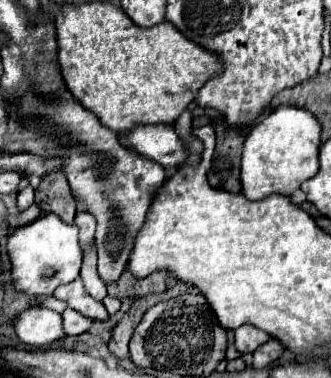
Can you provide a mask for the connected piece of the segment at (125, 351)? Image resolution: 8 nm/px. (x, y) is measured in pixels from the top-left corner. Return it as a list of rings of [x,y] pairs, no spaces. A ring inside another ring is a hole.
[[[175,286],[173,290],[163,292],[163,294],[151,294],[151,296],[143,298],[143,302],[141,302],[139,306],[131,306],[131,310],[119,320],[119,324],[113,328],[113,336],[111,336],[111,342],[109,342],[109,350],[111,350],[119,360],[129,358],[129,348],[127,348],[127,346],[129,346],[129,340],[131,340],[131,334],[133,334],[135,326],[141,322],[143,312],[147,312],[149,306],[153,306],[153,304],[157,304],[157,302],[161,302],[161,300],[167,300],[167,298],[177,296],[175,290],[177,290],[177,286]]]

